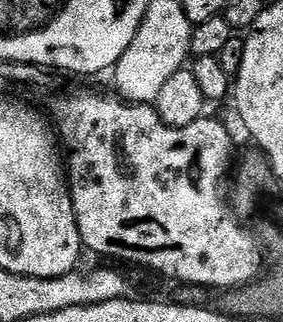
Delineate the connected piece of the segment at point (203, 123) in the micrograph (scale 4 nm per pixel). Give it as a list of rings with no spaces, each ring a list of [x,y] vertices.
[[[74,89],[71,93],[62,93],[54,102],[50,105],[49,116],[54,116],[53,124],[56,126],[57,136],[60,138],[61,144],[64,146],[65,152],[68,154],[68,184],[70,186],[70,198],[74,204],[74,214],[76,215],[76,223],[78,224],[78,230],[82,236],[83,246],[87,250],[90,249],[94,253],[99,253],[102,257],[115,257],[118,261],[131,261],[134,265],[143,265],[146,269],[151,269],[154,273],[163,273],[166,277],[175,277],[178,281],[183,281],[186,285],[203,285],[206,289],[222,289],[221,291],[229,291],[237,289],[239,286],[249,285],[251,281],[255,280],[263,272],[262,269],[262,257],[264,261],[264,253],[260,248],[259,242],[256,240],[255,234],[251,232],[245,224],[242,224],[232,214],[228,204],[228,184],[226,185],[226,176],[230,173],[230,156],[234,153],[234,141],[230,138],[230,133],[221,125],[218,121],[213,121],[210,115],[203,115],[196,123],[188,123],[188,127],[180,127],[179,129],[172,128],[171,125],[166,125],[160,119],[157,108],[153,104],[135,104],[133,101],[123,100],[121,96],[116,95],[113,97],[110,93],[97,93],[94,89]]]

